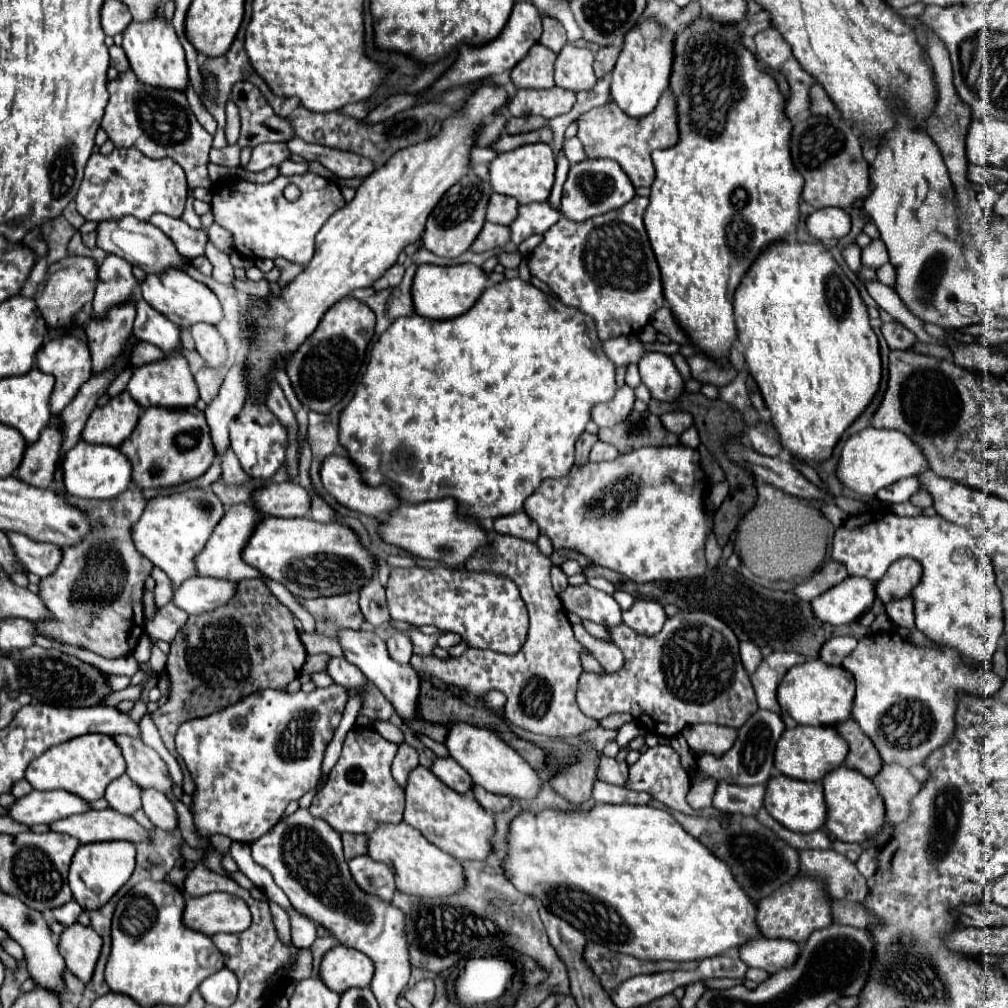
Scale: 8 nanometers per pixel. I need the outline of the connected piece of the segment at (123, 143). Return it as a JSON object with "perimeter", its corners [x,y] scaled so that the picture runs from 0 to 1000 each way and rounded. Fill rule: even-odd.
{"perimeter":[[[132,70],[118,72],[116,78],[106,82],[106,90],[108,90],[108,102],[104,106],[100,126],[114,142],[114,146],[134,146],[150,158],[170,156],[174,162],[182,166],[188,178],[186,182],[189,189],[186,199],[189,201],[193,199],[191,189],[195,186],[203,188],[209,186],[209,180],[205,176],[205,162],[207,162],[211,136],[199,126],[182,92],[140,84],[134,78]]]}

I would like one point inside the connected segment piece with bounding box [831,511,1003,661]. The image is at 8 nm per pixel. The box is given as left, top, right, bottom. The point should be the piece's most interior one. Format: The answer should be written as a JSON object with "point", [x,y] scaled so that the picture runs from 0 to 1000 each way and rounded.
{"point":[949,598]}

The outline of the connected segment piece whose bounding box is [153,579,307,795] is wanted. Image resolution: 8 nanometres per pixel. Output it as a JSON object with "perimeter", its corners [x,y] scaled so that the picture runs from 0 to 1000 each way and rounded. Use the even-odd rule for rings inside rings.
{"perimeter":[[[259,574],[237,576],[235,590],[225,600],[201,610],[188,612],[184,622],[172,634],[170,648],[166,652],[166,668],[172,678],[168,695],[152,705],[152,715],[160,727],[162,737],[180,761],[182,785],[186,789],[193,787],[193,777],[174,743],[174,727],[178,719],[182,719],[182,715],[219,705],[253,686],[285,686],[285,680],[297,672],[303,652],[305,646],[297,636],[289,606],[277,598],[277,594]],[[199,682],[207,682],[213,688],[213,693],[203,691],[203,697],[193,701],[191,693]]]}

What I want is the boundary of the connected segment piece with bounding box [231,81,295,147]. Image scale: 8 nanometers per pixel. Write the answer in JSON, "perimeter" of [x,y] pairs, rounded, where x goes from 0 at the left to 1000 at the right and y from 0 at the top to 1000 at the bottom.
{"perimeter":[[[235,80],[229,88],[229,98],[237,106],[239,114],[237,146],[255,146],[263,140],[287,140],[293,136],[293,132],[289,132],[289,124],[271,110],[251,82]]]}

